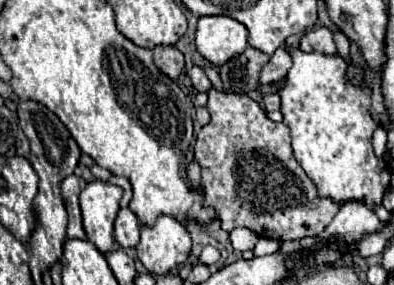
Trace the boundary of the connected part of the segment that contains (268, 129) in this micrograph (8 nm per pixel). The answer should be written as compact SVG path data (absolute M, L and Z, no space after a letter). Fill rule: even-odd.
M215 88L207 94L211 122L197 134L193 162L201 166L203 202L217 212L221 230L231 232L243 226L261 238L275 240L321 234L339 206L317 196L315 184L293 156L289 128L283 122L271 122L265 110L245 94L223 94Z

